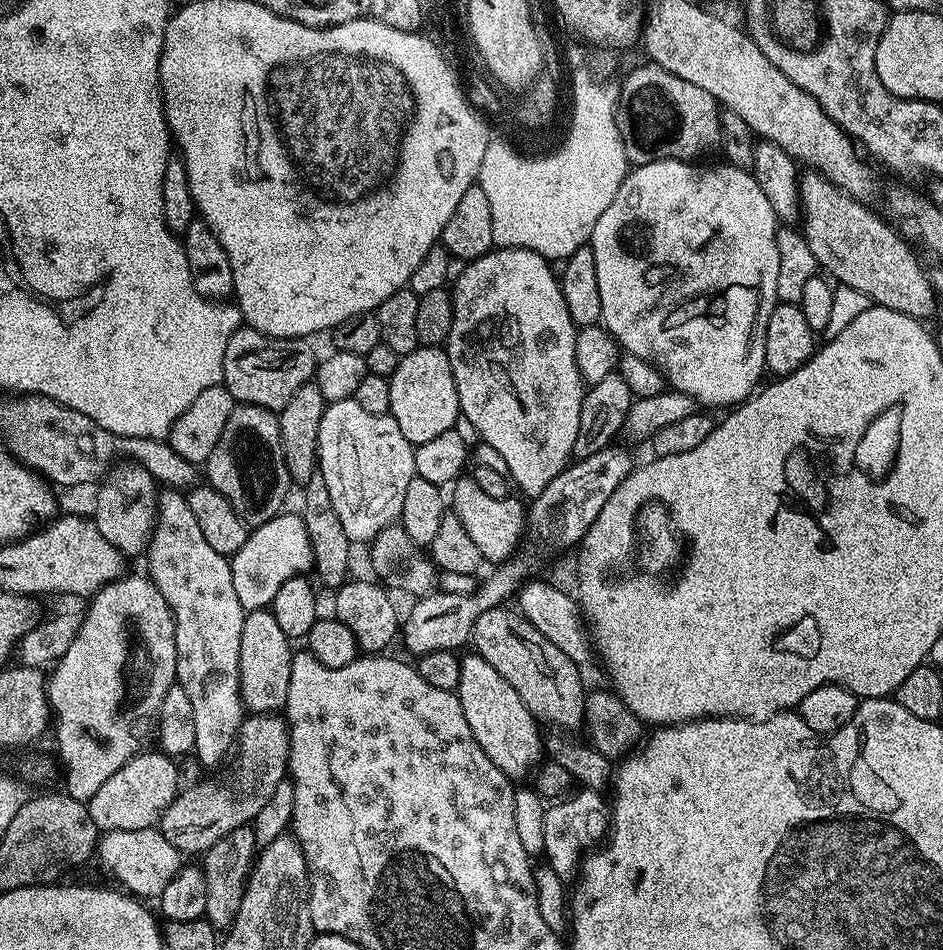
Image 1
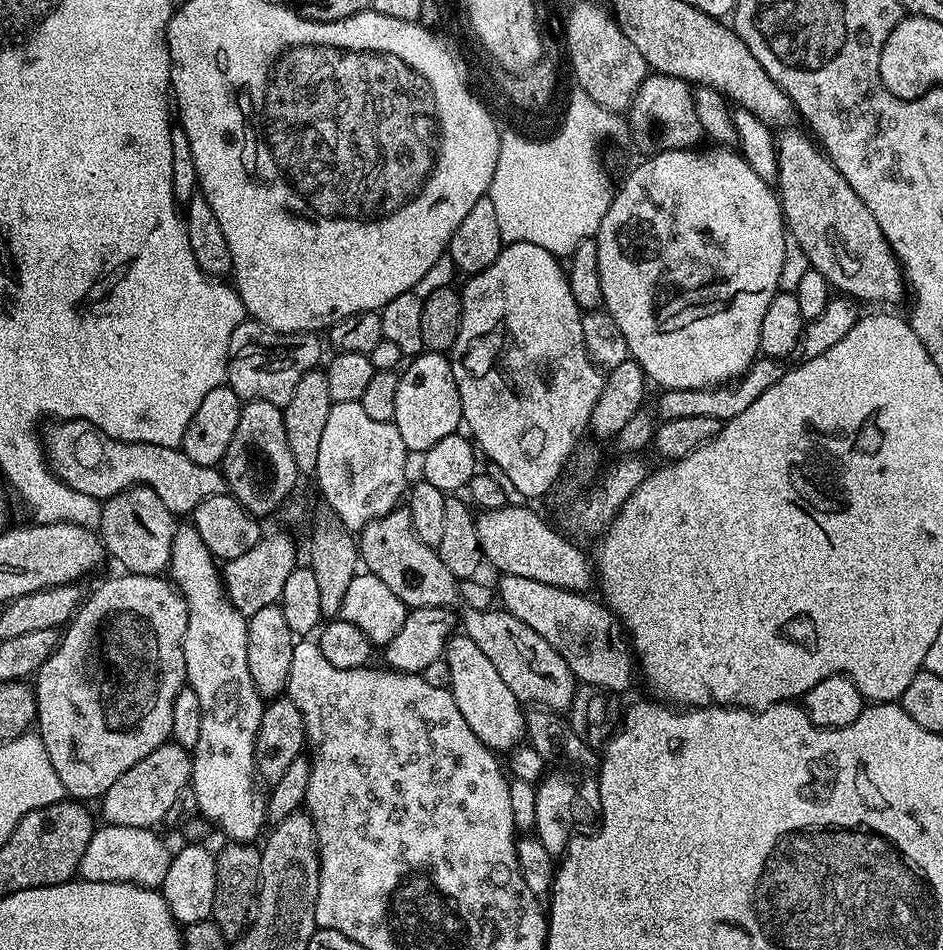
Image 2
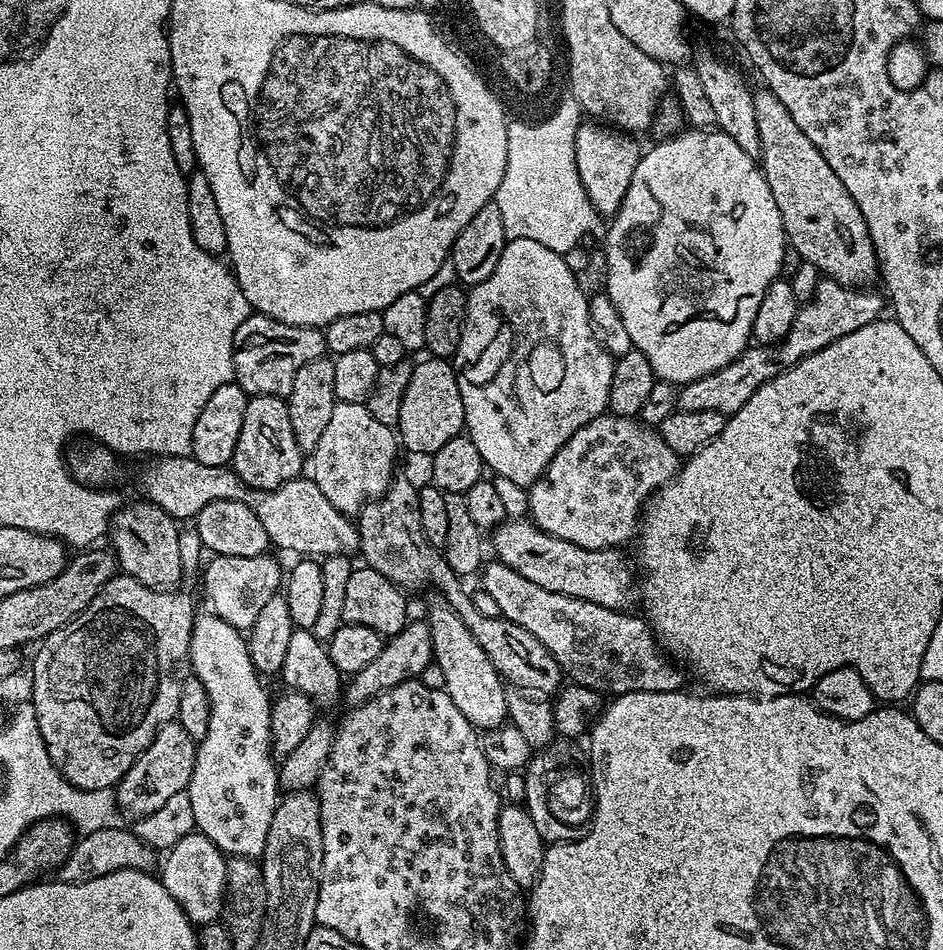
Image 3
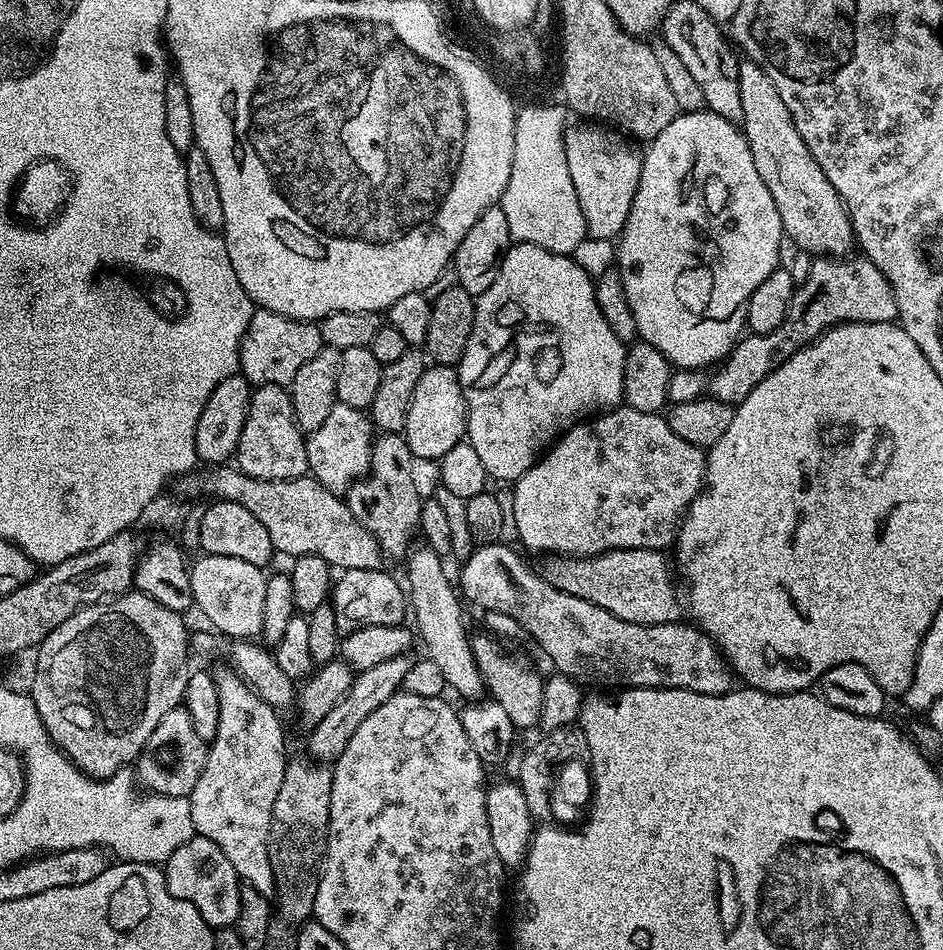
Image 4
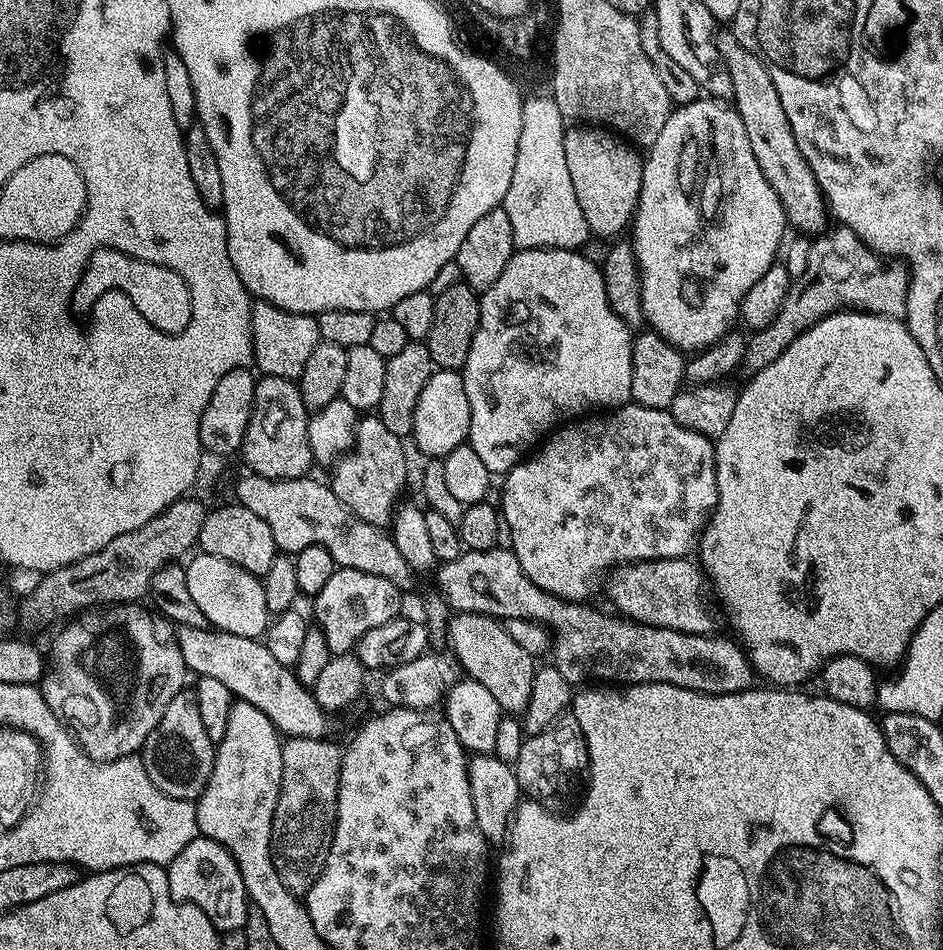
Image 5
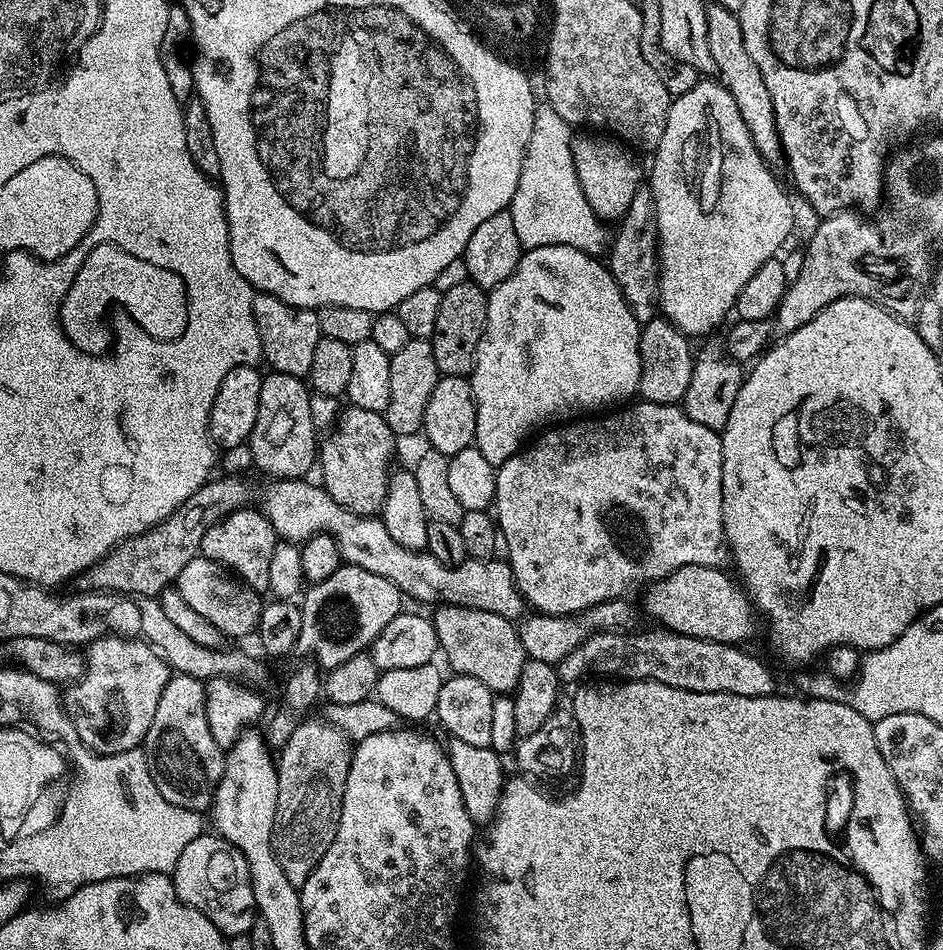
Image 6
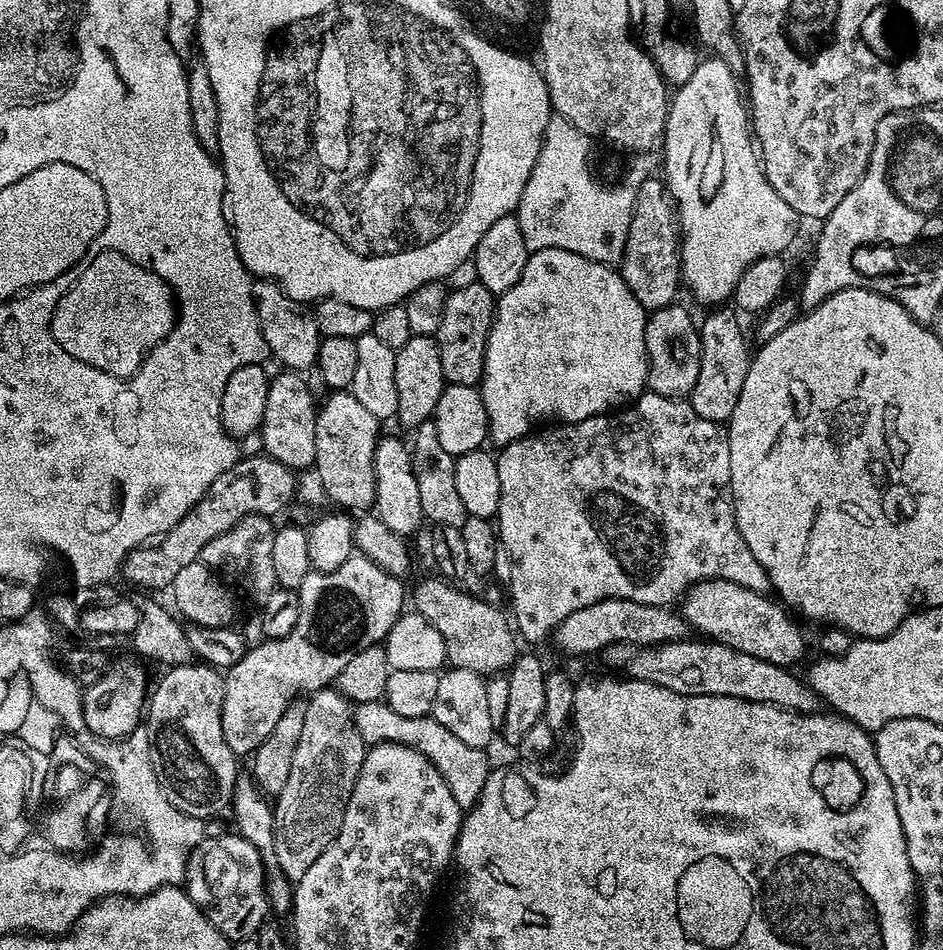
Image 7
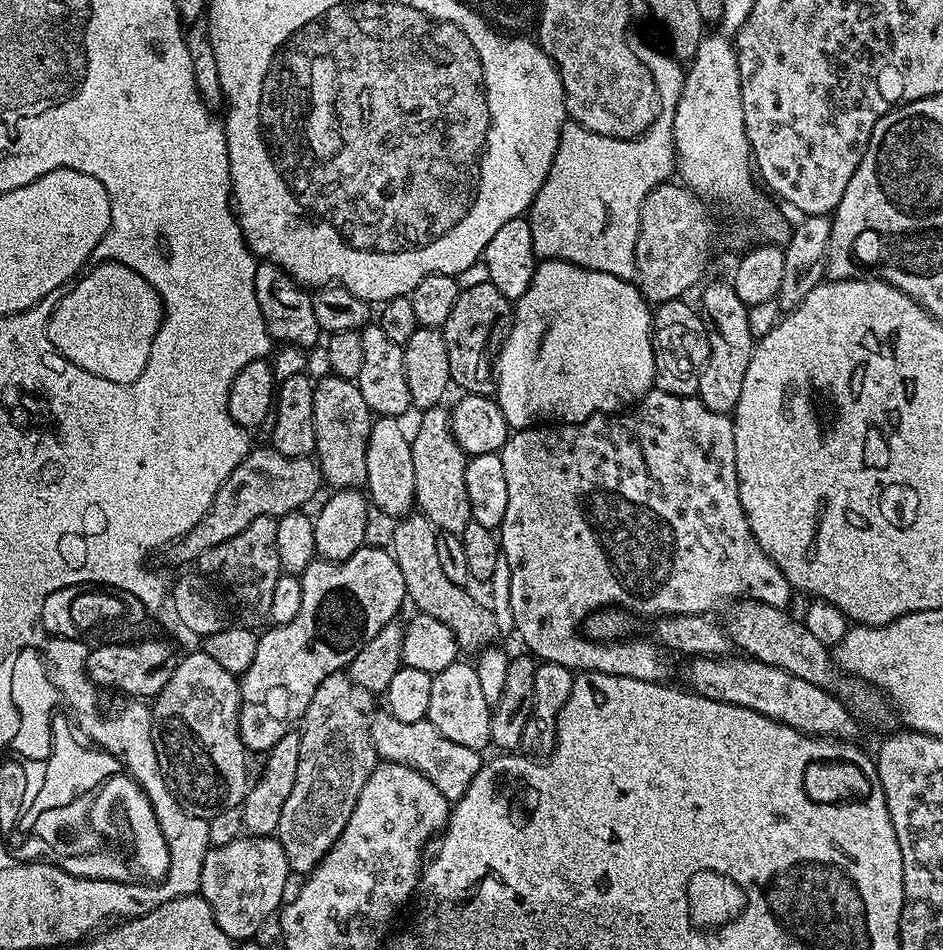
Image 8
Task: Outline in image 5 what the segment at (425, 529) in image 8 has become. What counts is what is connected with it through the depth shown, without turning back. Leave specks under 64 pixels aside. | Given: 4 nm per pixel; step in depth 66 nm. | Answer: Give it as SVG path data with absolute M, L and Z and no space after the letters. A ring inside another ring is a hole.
M458 612L448 621L447 643L452 643L452 652L464 667L463 675L490 690L498 702L501 713L523 714L530 702L530 686L534 680L537 661L522 650L503 623L495 616L483 616L477 612Z

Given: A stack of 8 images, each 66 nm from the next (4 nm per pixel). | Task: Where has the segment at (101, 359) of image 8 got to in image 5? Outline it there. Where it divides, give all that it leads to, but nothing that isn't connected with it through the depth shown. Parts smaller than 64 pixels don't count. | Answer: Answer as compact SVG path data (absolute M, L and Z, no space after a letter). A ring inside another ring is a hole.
M99 248L93 252L76 282L76 289L72 292L73 311L78 314L88 313L107 292L125 292L134 302L138 314L149 320L155 328L175 334L181 332L190 322L192 313L192 299L186 282L174 270L166 266L158 266L154 262L146 262L134 258L125 252L113 248Z

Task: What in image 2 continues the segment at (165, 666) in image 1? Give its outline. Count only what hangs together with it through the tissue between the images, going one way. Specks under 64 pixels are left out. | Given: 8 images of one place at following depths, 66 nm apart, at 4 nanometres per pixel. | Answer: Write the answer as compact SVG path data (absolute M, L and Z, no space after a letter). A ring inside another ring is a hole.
M119 573L100 583L89 596L81 603L75 616L68 622L61 638L51 656L44 661L42 667L35 673L33 683L34 716L36 730L46 746L47 756L50 758L54 772L58 774L65 793L78 802L99 799L106 789L118 780L132 765L152 753L160 744L167 743L171 737L173 726L173 703L180 689L185 685L185 655L182 652L186 630L186 604L183 596L169 579L162 576L134 575L132 573Z

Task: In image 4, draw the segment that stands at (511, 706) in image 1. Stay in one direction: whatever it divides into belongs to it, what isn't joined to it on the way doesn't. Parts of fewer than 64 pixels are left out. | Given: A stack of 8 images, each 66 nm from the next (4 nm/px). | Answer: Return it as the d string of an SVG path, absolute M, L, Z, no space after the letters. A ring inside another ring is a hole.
M427 546L413 547L406 557L408 563L408 584L410 589L410 612L416 615L415 631L418 640L424 643L427 659L434 661L442 670L442 678L449 689L452 688L468 702L475 701L475 696L484 696L486 687L484 678L478 670L474 658L470 631L464 625L464 612L460 609L461 597L457 589L448 581L444 573L445 561L433 548Z

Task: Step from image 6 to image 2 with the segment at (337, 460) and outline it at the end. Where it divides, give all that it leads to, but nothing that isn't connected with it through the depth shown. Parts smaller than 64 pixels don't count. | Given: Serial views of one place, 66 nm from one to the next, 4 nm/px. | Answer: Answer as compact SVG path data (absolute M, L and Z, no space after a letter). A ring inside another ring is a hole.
M397 506L380 518L374 518L365 528L359 529L358 547L363 567L372 572L410 610L413 608L434 608L452 606L458 600L458 581L442 562L437 549L426 546L418 534L414 534L414 522L410 522L407 507ZM493 606L487 612L465 611L463 635L468 636L478 645L478 650L490 658L494 670L502 677L502 682L510 686L517 700L532 706L543 706L553 710L567 710L578 687L576 676L570 670L566 658L542 638L526 622L514 618L506 610Z

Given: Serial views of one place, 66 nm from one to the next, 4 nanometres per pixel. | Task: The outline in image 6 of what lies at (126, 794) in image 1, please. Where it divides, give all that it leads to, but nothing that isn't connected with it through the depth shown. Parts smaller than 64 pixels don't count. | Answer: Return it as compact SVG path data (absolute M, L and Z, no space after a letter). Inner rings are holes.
M173 675L158 701L150 728L142 743L145 756L148 757L148 769L154 778L154 786L162 790L162 798L174 806L182 806L188 812L207 813L212 807L218 782L224 769L225 749L214 742L210 734L210 722L206 722L205 681L193 676Z

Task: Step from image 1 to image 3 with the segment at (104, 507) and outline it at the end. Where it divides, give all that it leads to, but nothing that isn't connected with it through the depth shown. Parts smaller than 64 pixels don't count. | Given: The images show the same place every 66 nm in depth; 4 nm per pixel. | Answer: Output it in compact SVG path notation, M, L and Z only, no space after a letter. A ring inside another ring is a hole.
M141 498L137 504L127 504L116 509L110 525L110 548L116 557L119 571L148 587L175 589L184 572L177 521L166 510L147 499Z

